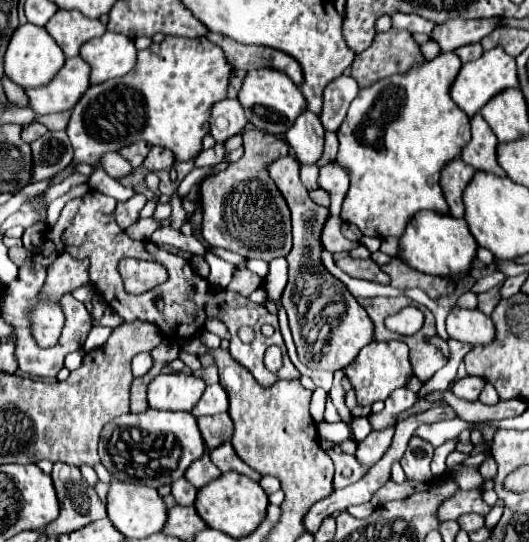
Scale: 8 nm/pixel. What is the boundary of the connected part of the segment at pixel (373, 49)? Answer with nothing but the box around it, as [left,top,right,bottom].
[351,30,427,88]

